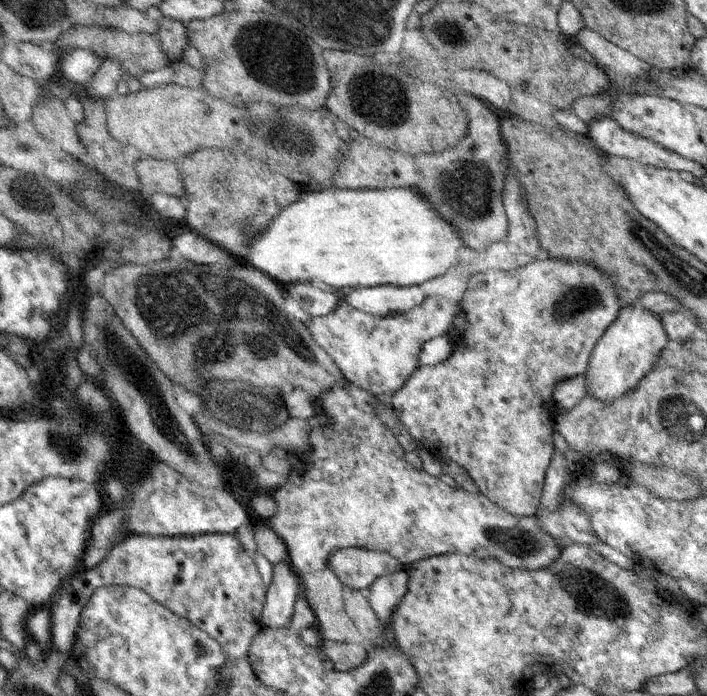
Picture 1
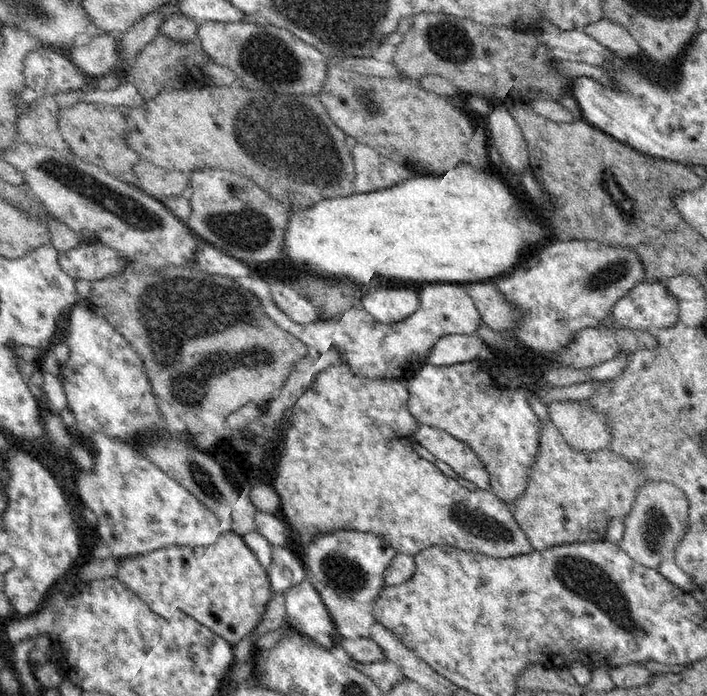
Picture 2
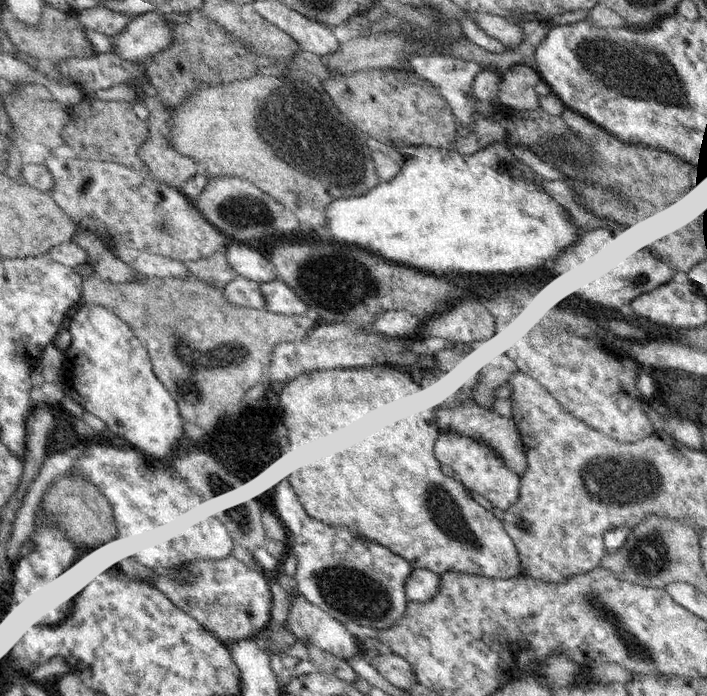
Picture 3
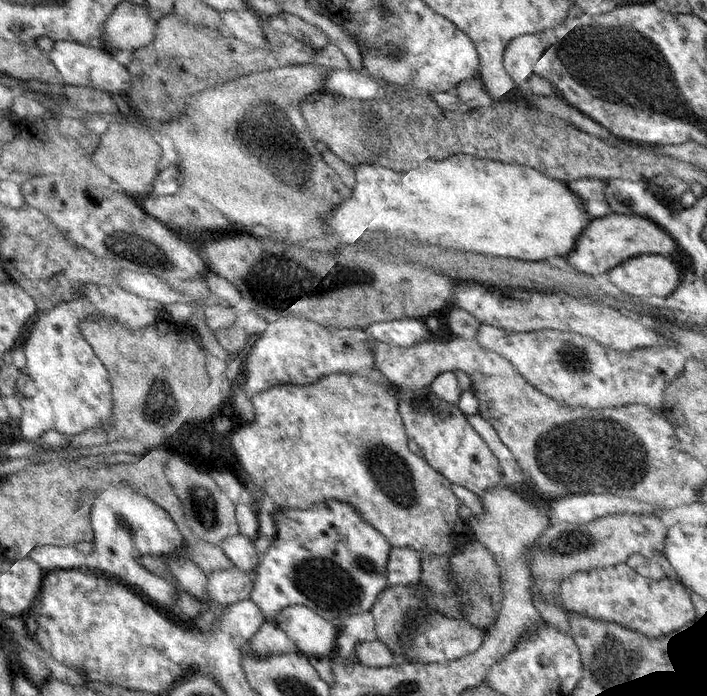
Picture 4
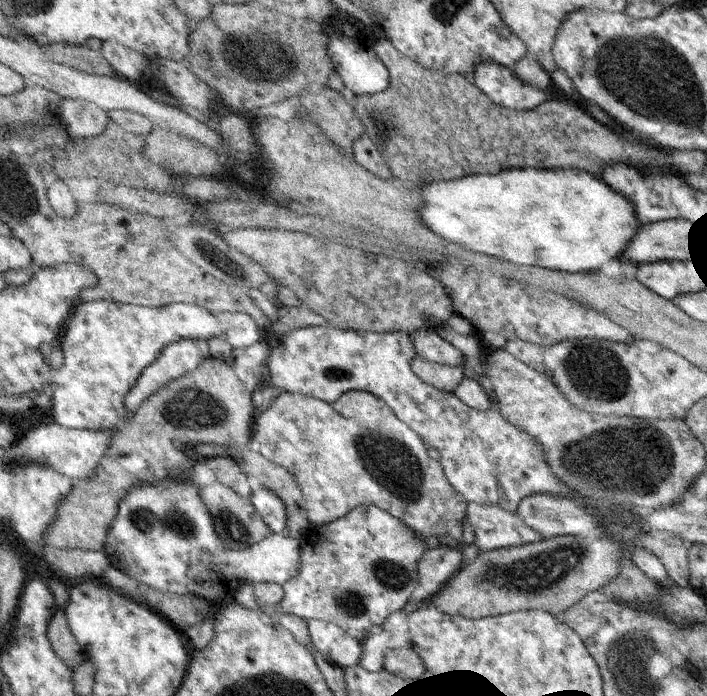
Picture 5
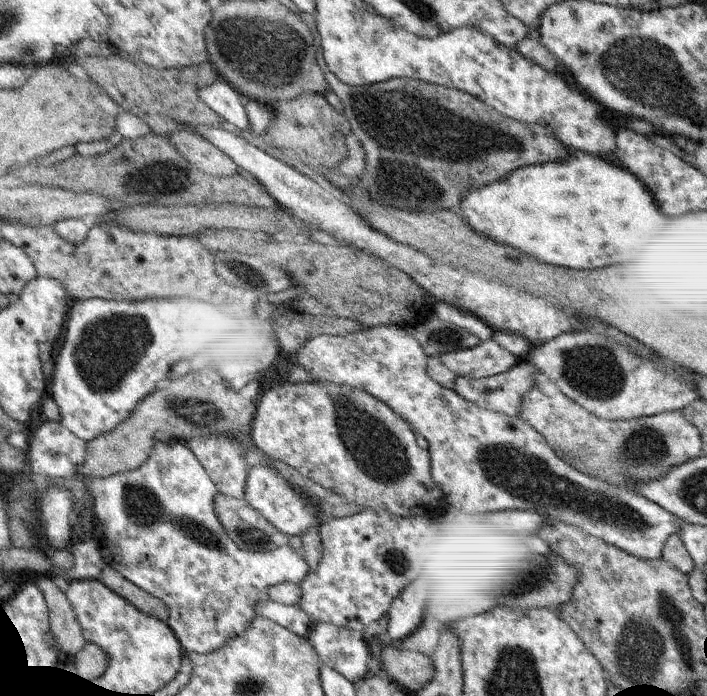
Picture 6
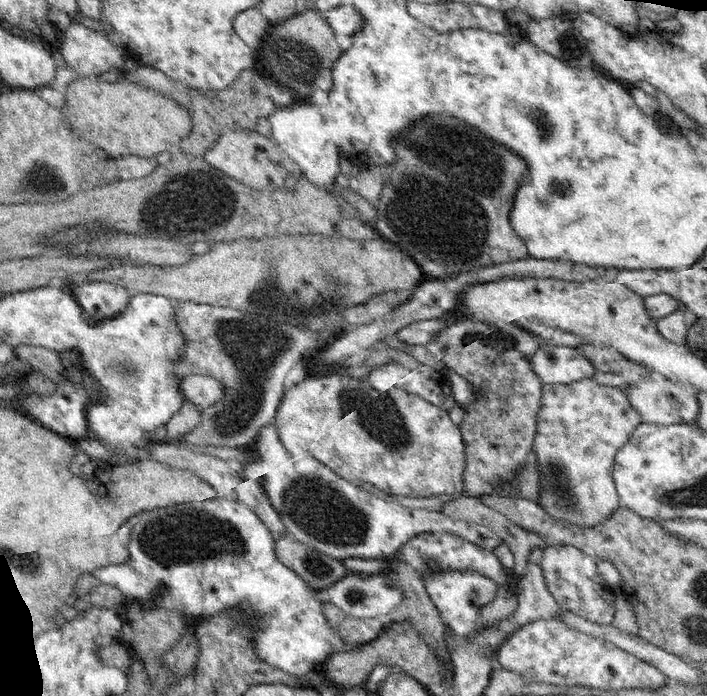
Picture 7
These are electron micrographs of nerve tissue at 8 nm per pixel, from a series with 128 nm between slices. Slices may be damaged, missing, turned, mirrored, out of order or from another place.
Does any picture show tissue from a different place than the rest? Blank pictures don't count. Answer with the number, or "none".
none

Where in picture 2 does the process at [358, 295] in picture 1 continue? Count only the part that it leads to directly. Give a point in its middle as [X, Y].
[392, 304]

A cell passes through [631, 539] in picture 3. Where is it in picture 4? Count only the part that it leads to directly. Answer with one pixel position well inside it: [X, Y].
[567, 549]

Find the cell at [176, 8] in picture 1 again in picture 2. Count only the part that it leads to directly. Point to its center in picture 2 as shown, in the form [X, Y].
[205, 6]

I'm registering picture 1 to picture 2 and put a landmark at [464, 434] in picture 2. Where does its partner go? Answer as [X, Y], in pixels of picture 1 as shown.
[460, 440]

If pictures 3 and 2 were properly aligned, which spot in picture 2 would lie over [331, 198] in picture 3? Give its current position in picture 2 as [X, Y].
[325, 208]

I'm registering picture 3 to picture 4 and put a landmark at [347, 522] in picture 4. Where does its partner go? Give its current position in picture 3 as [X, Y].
[380, 541]

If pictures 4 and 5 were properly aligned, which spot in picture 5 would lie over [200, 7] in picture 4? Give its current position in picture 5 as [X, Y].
[242, 0]

